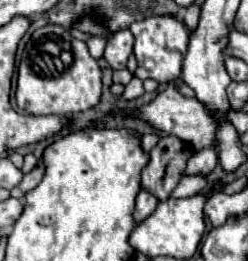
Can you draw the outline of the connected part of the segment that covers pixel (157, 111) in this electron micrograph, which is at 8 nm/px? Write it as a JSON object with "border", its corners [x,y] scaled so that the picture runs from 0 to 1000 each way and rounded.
{"border":[[[685,326],[669,349],[653,349],[613,395],[581,402],[573,410],[573,448],[589,464],[605,464],[605,479],[621,479],[629,494],[694,510],[694,517],[726,525],[734,540],[758,540],[790,571],[879,563],[871,510],[887,494],[887,471],[879,471],[871,441],[855,425],[839,425],[839,410],[815,387],[798,387],[790,372],[742,372],[702,326]]]}

